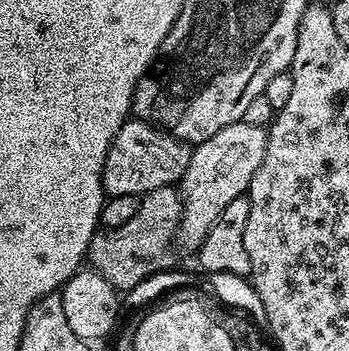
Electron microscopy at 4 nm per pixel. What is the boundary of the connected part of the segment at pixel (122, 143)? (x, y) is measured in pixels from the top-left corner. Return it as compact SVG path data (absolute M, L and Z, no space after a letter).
M139 120L124 122L118 136L114 136L110 144L106 164L102 168L104 193L108 198L131 194L143 196L154 192L154 188L176 186L184 177L192 152L193 147L189 143L181 142L173 134L157 130L149 122Z

